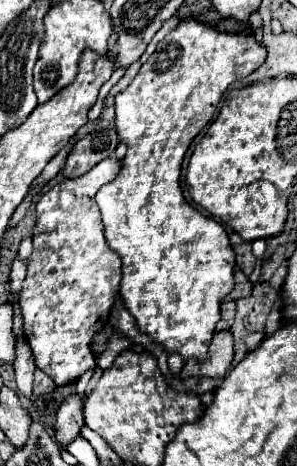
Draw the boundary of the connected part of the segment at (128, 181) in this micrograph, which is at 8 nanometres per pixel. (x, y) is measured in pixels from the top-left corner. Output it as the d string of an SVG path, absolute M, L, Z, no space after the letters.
M186 19L186 21L180 21L176 29L172 29L156 47L156 51L148 57L148 61L140 67L138 75L134 77L134 81L116 95L116 129L118 129L118 137L120 141L124 141L128 145L128 153L126 157L122 159L122 171L118 173L118 177L104 185L98 195L96 195L96 201L98 201L98 207L100 207L100 213L102 213L102 219L104 219L104 237L106 237L106 243L112 251L116 251L122 259L122 285L120 285L120 293L122 293L122 299L126 301L126 309L136 317L138 321L138 327L140 331L144 331L146 335L150 335L154 341L158 341L160 345L164 345L164 349L168 353L180 353L184 359L190 359L190 357L206 357L206 351L208 351L208 345L210 345L210 339L214 335L214 327L216 323L220 321L220 299L224 295L228 295L234 287L234 251L230 247L230 241L228 241L228 235L226 231L222 229L220 223L216 221L210 221L206 217L200 215L200 211L192 209L192 205L186 203L184 195L182 195L182 189L180 189L180 169L182 169L182 161L184 161L184 155L190 147L190 143L194 141L194 137L208 125L208 121L212 119L220 99L222 99L222 93L228 89L228 85L236 79L242 79L242 77L248 77L252 71L256 71L264 61L266 61L266 47L264 45L258 45L254 35L244 35L244 33L222 33L214 27L208 27L196 19Z

